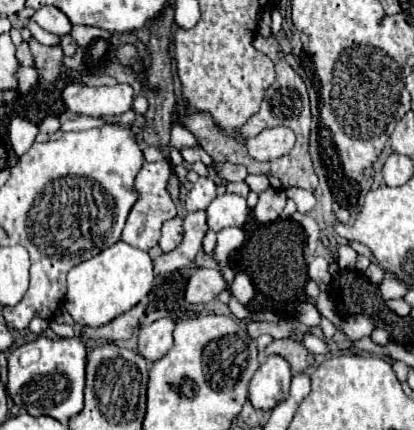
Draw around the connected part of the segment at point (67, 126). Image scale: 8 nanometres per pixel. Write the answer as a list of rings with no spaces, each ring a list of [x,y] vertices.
[[[81,116],[75,120],[68,120],[63,122],[60,127],[60,131],[61,132],[81,131],[81,130],[94,128],[94,127],[102,127],[105,124],[108,124],[108,123],[103,121],[100,118]]]

